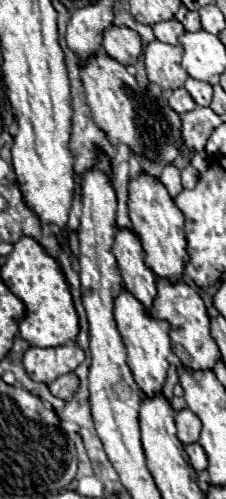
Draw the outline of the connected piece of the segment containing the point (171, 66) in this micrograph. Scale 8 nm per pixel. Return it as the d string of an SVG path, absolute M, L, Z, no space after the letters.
M152 41L144 51L148 81L162 89L182 87L188 79L188 73L182 67L182 57L184 49L180 45Z

